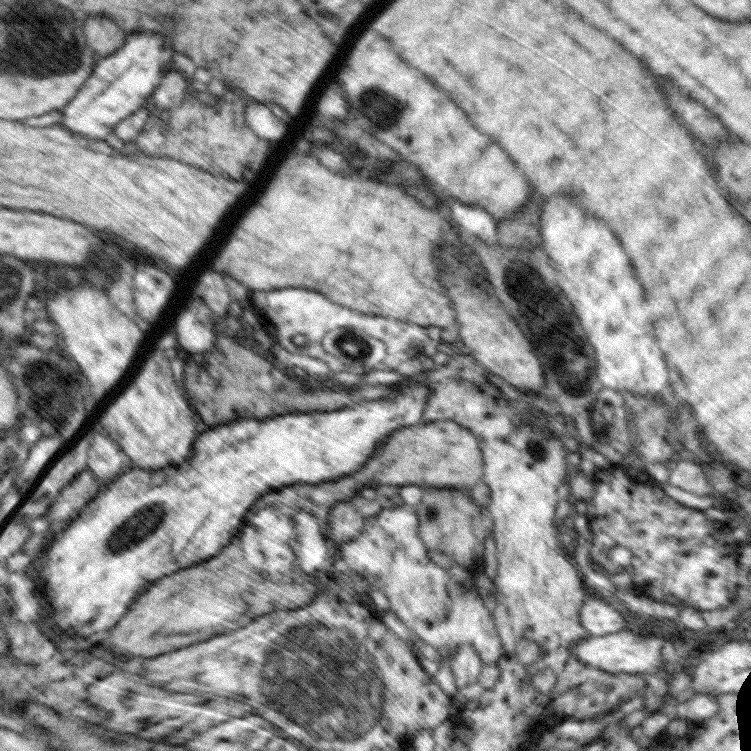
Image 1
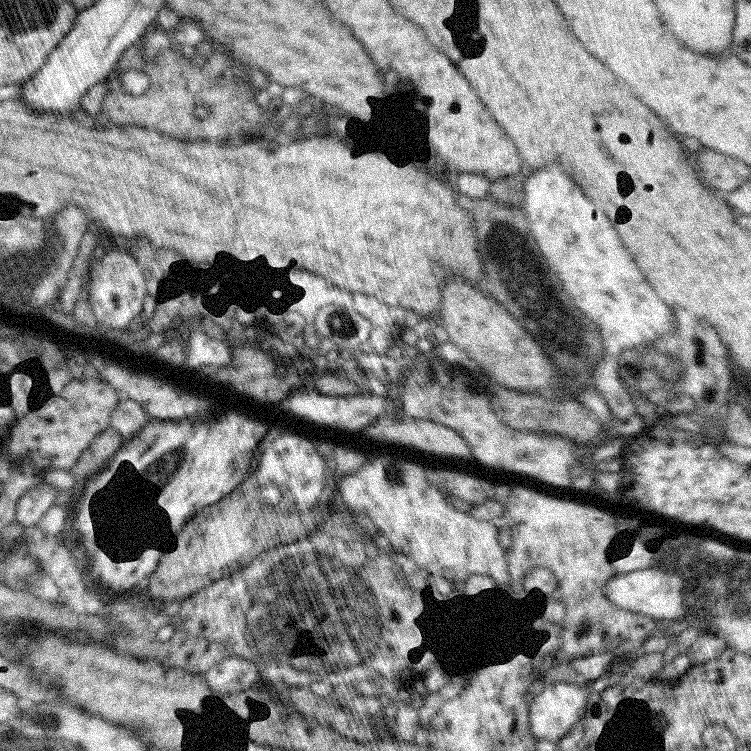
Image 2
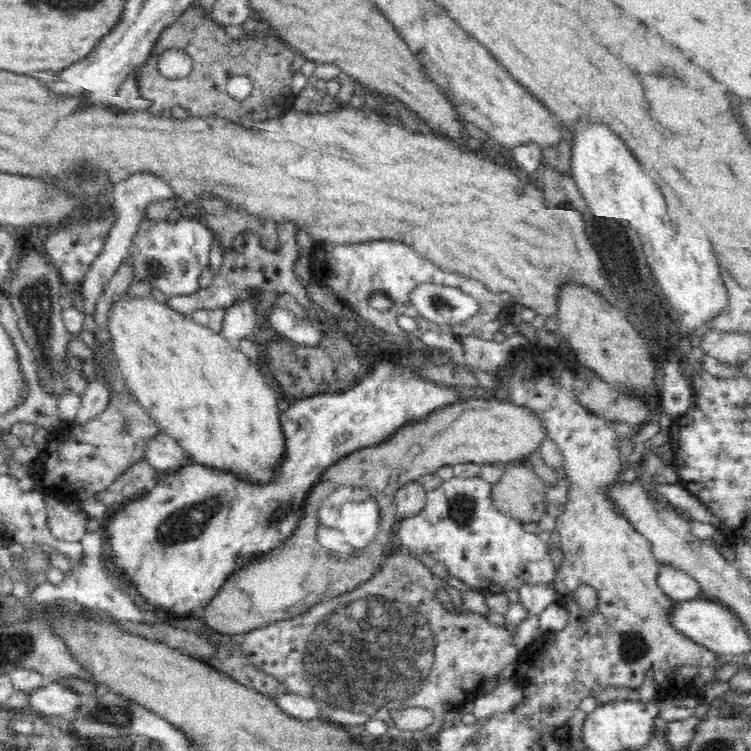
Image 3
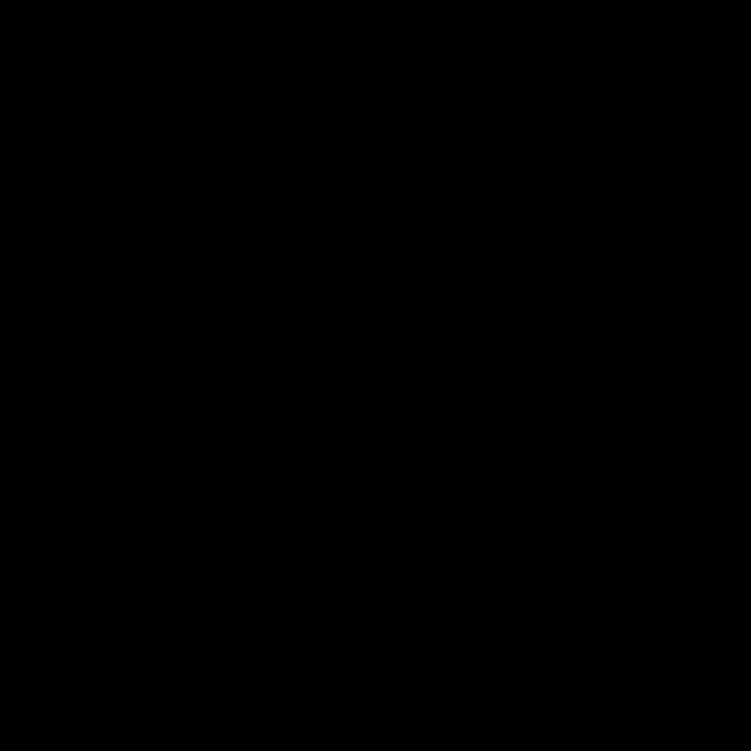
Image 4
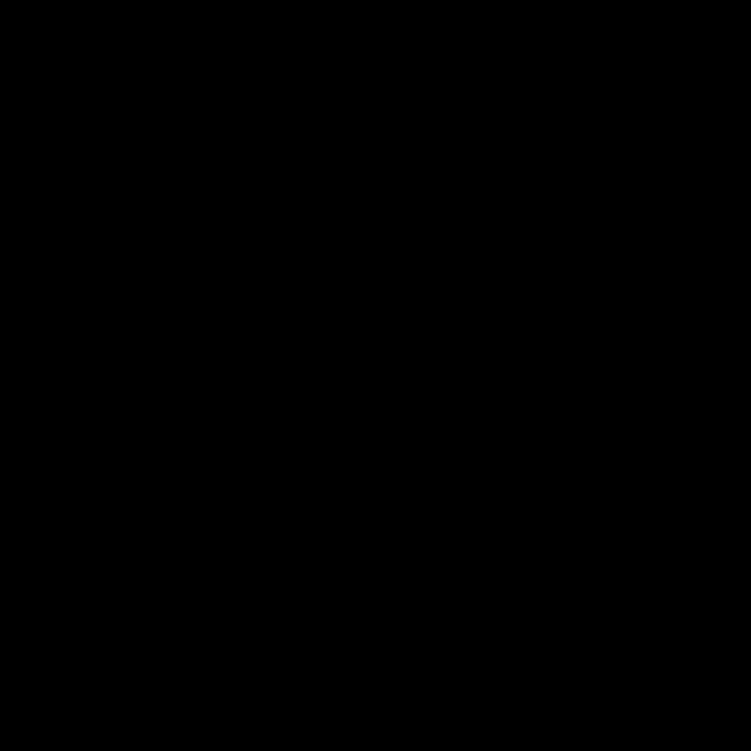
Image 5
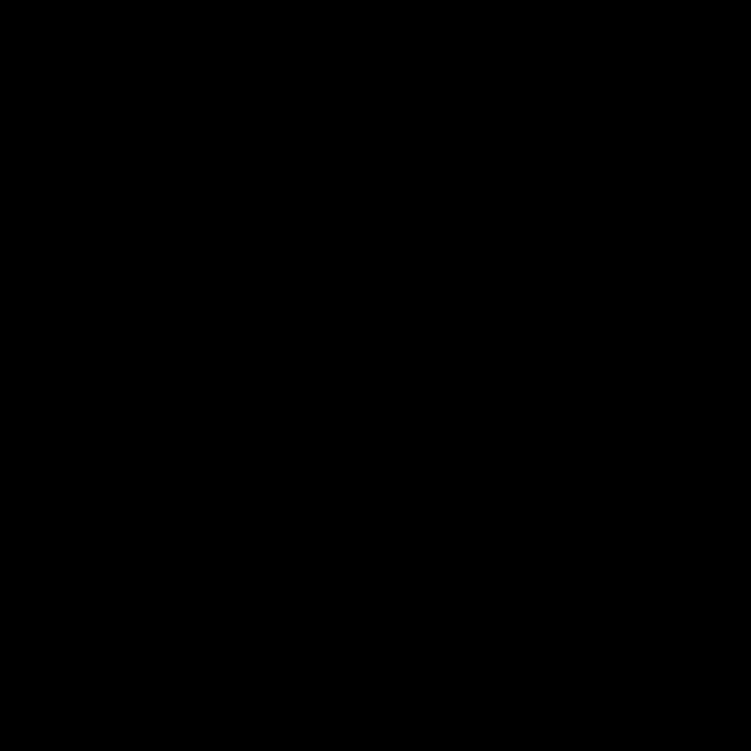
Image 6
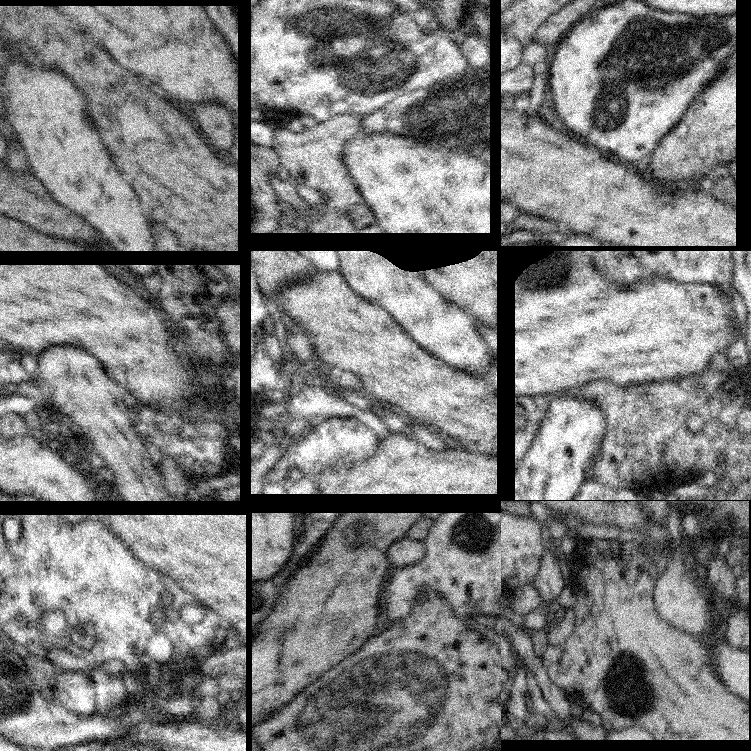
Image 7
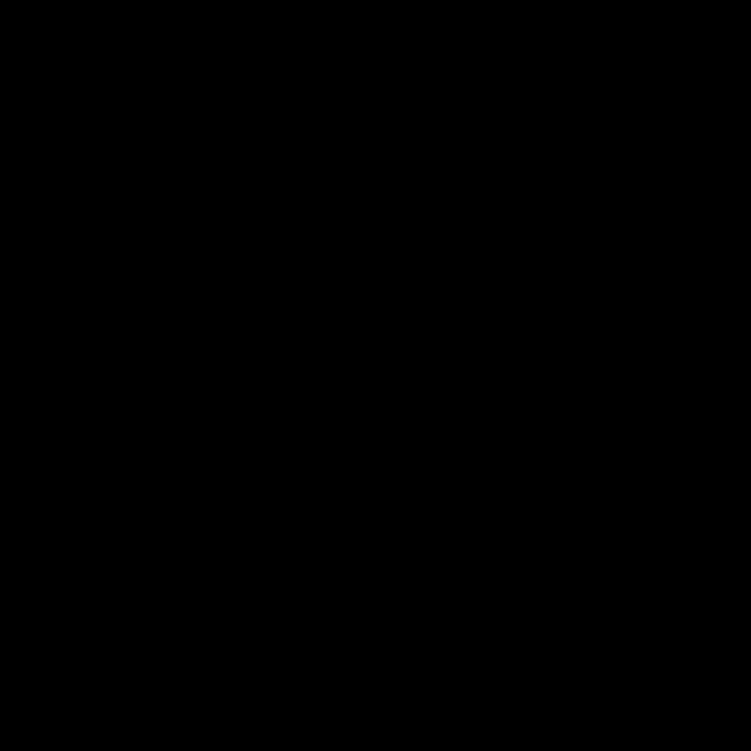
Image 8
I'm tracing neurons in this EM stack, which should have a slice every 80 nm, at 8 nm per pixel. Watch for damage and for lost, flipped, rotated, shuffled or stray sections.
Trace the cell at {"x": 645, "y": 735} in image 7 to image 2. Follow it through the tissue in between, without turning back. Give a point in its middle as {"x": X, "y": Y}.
{"x": 556, "y": 710}

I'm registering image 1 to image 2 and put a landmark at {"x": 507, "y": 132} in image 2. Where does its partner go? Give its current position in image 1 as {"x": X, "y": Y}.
{"x": 502, "y": 143}

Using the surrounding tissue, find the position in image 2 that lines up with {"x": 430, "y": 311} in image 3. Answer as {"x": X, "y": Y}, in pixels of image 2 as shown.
{"x": 336, "y": 332}

